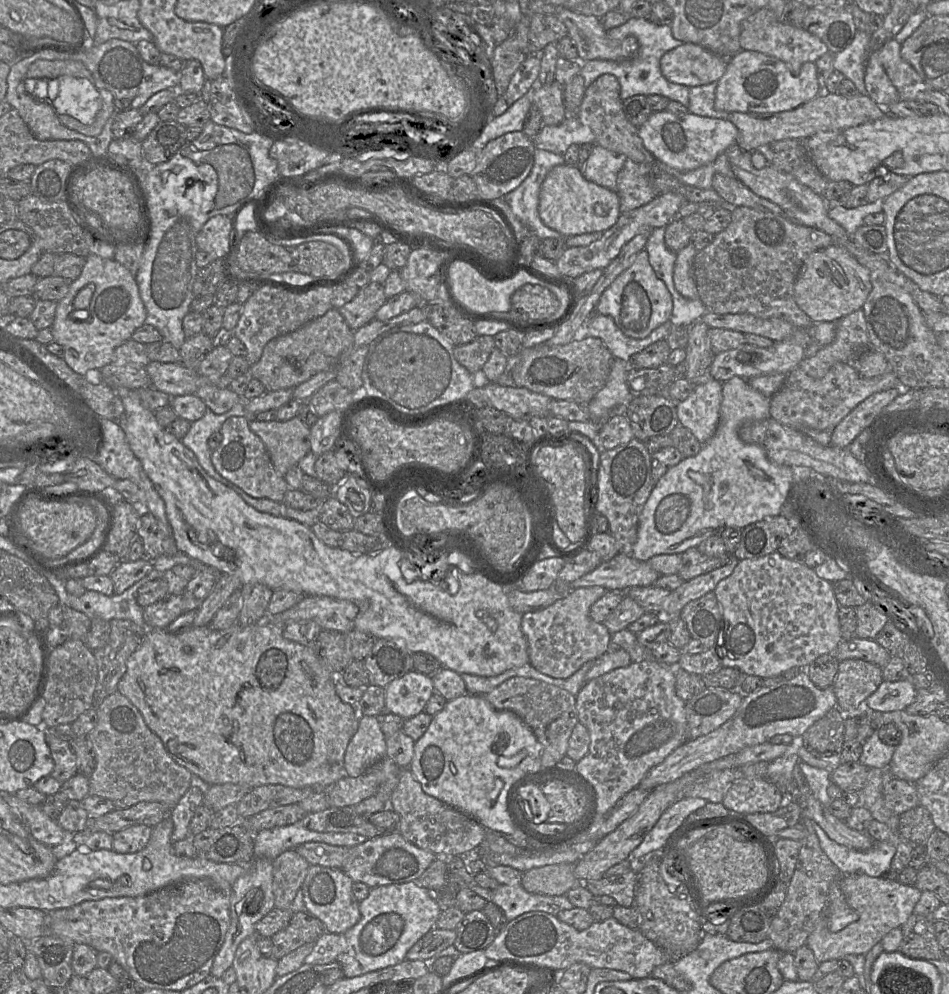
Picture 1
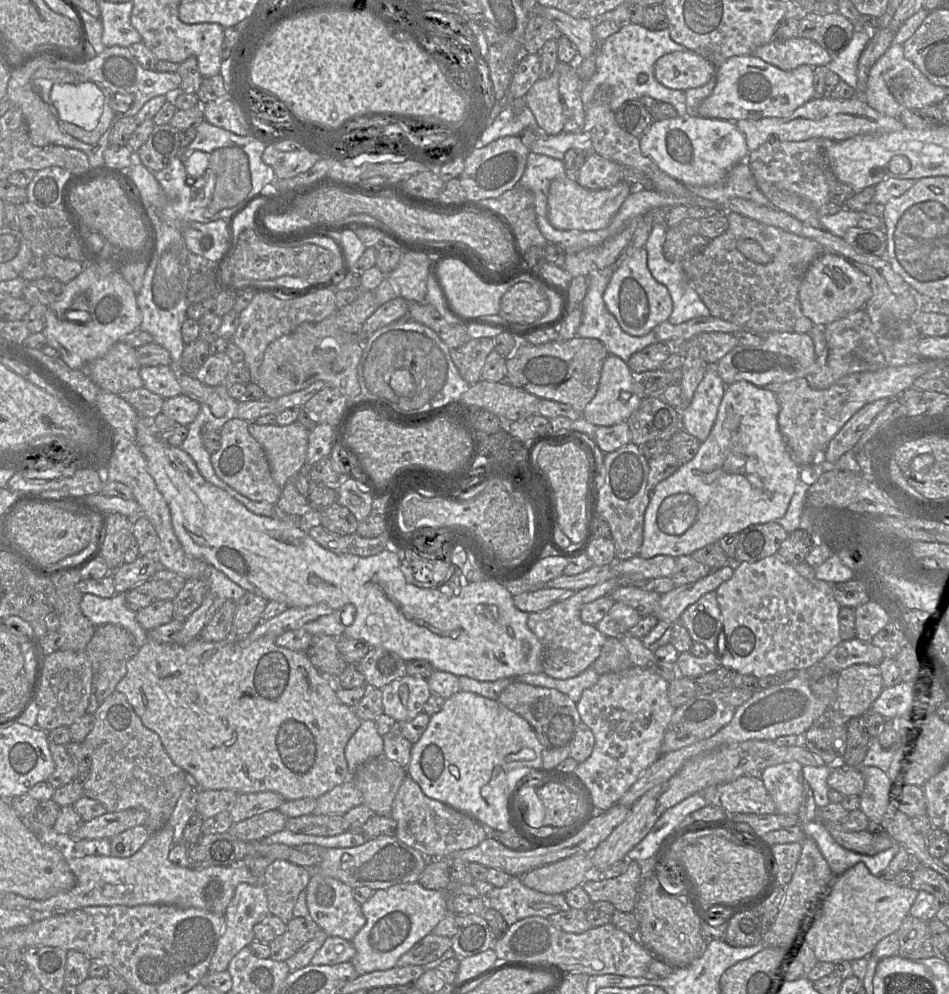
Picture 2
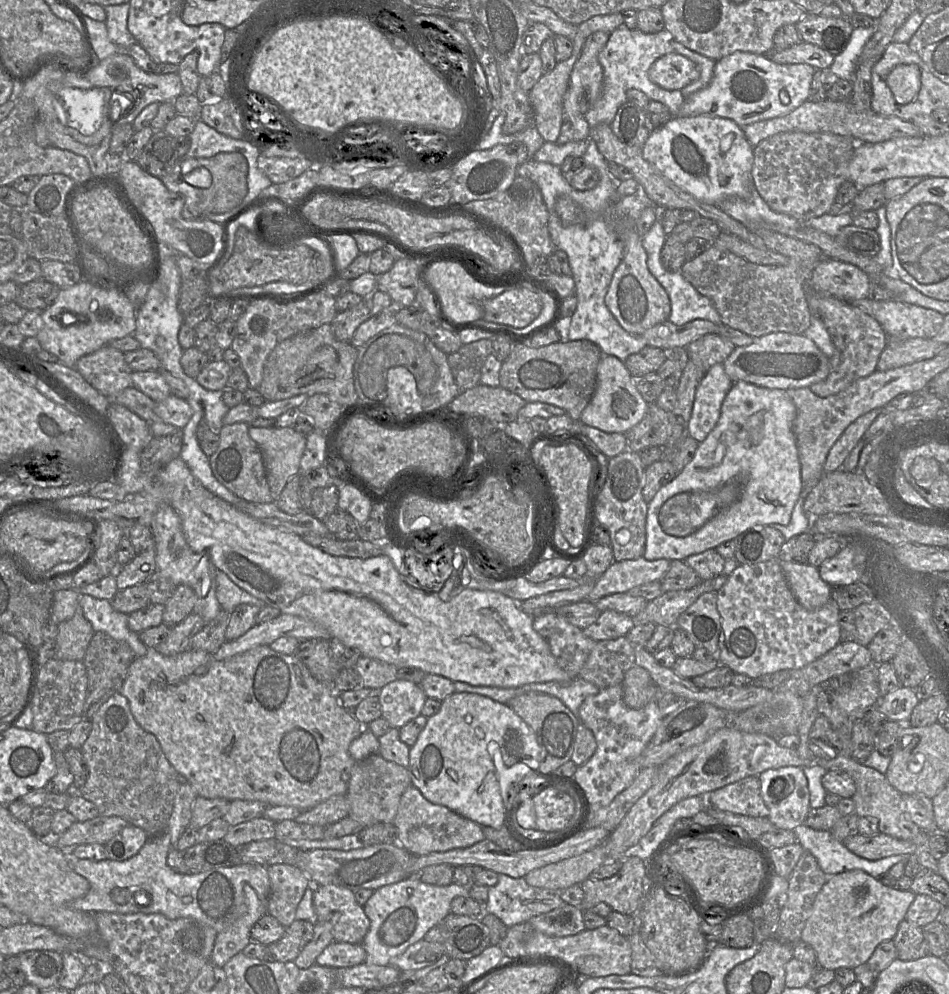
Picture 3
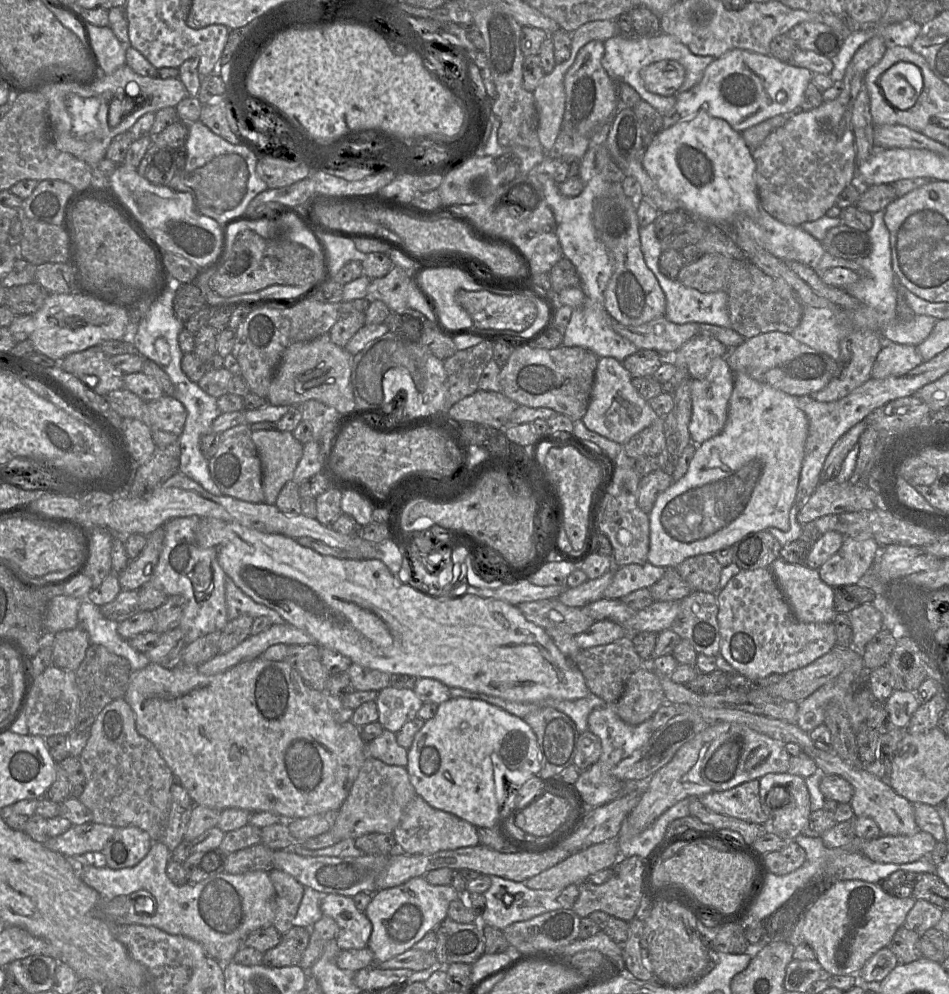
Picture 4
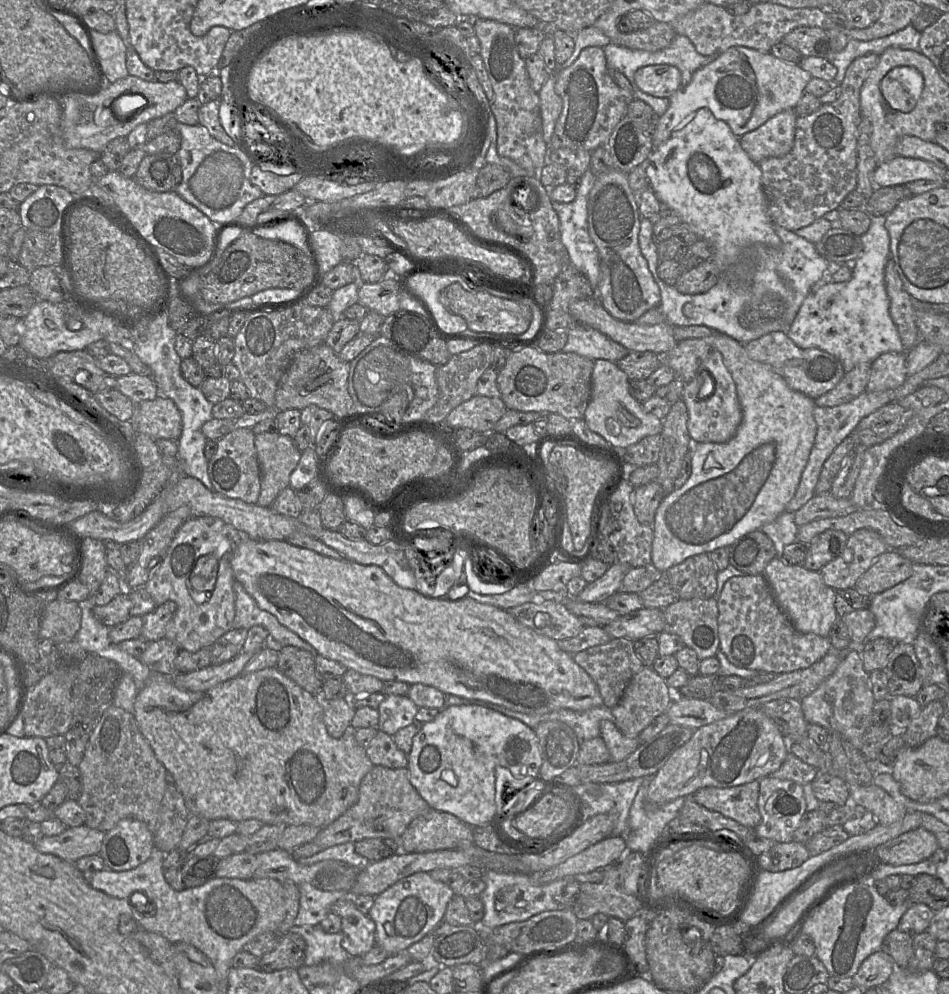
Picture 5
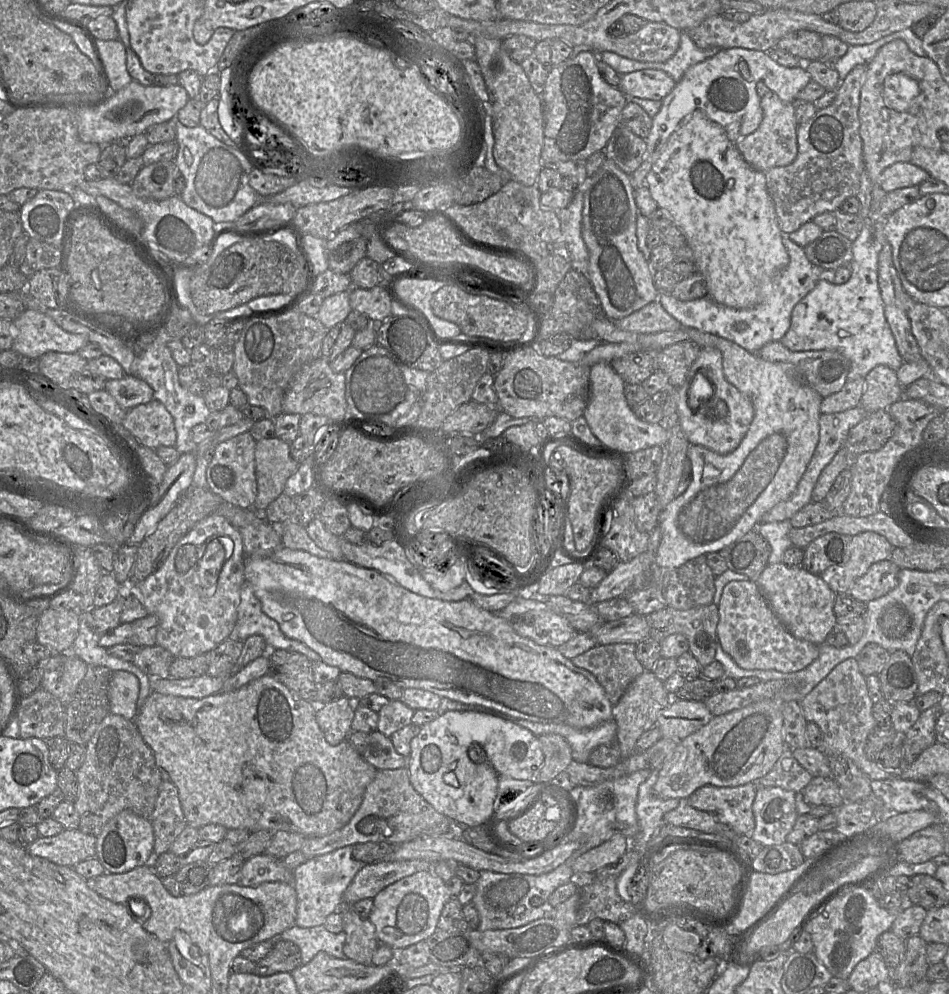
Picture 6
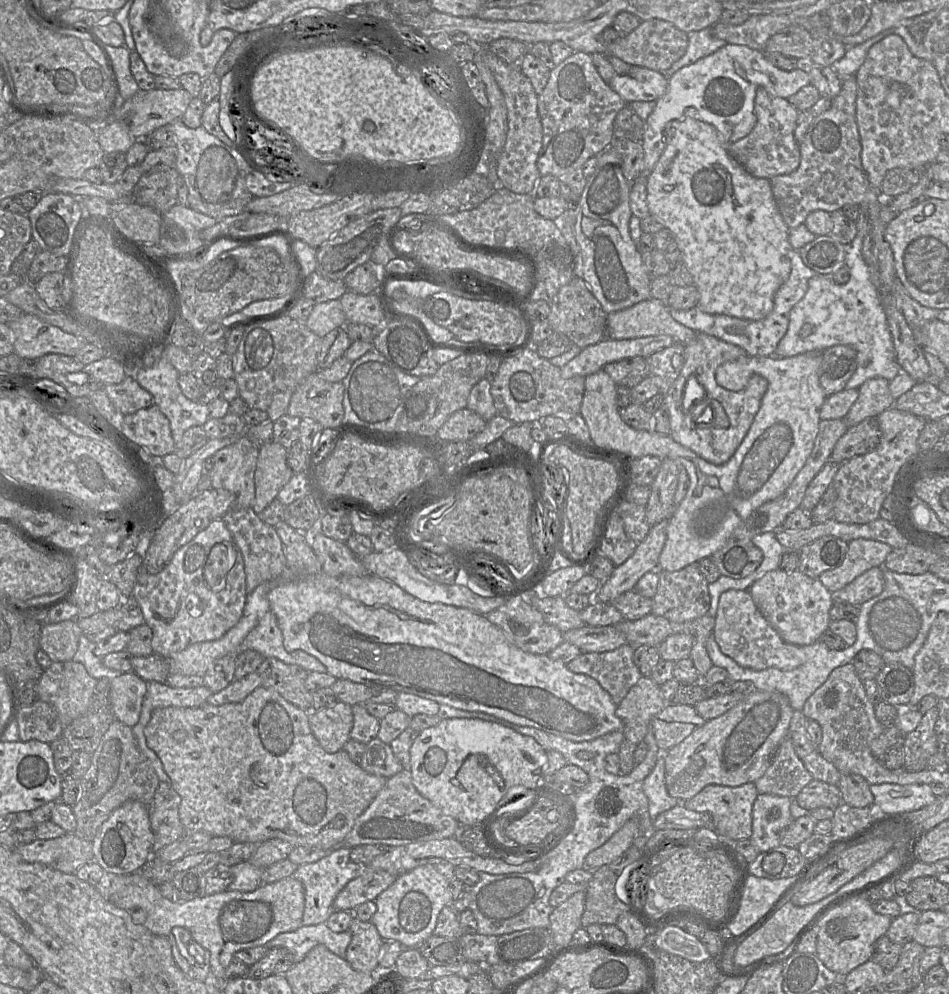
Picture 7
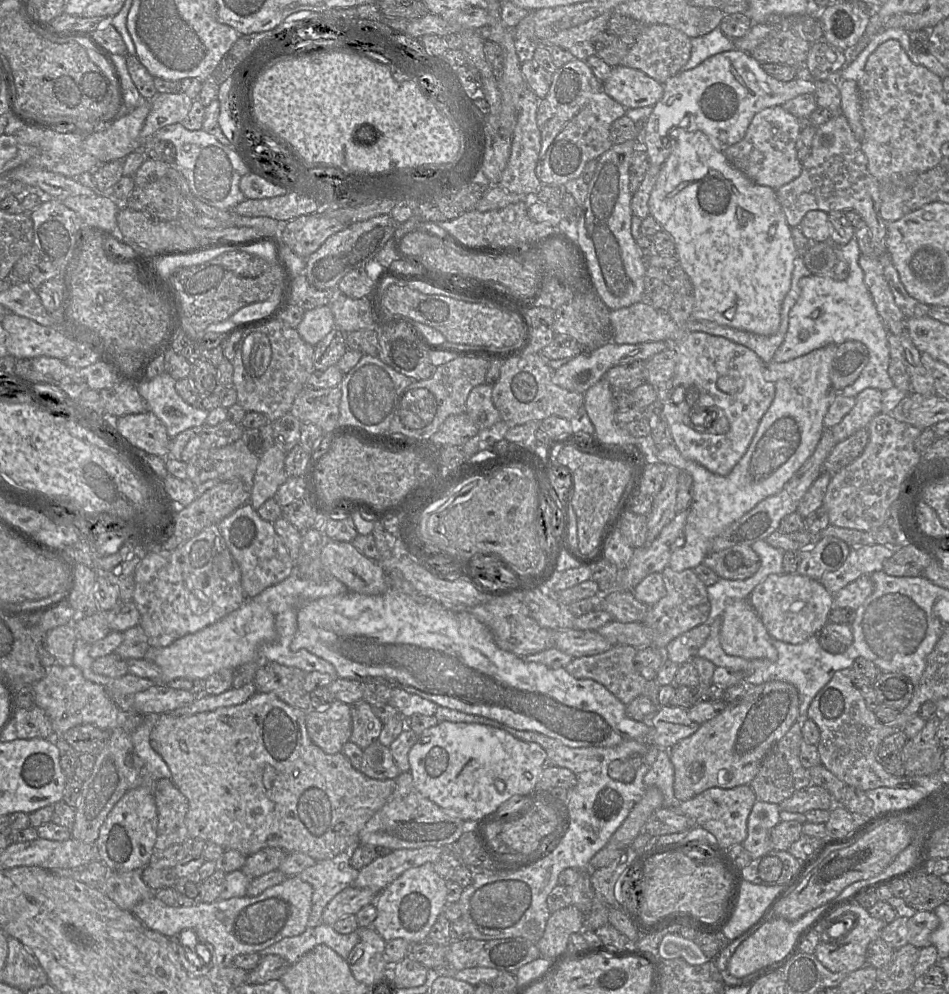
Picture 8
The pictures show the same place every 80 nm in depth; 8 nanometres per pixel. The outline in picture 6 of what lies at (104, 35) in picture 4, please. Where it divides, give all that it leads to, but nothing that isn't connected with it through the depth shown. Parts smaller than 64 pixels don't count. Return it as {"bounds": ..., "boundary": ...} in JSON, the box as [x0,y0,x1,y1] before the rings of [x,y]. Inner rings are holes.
{"bounds":[96,39,133,92],"boundary":[[[97,39],[96,43],[108,75],[110,92],[116,92],[133,80],[127,71],[126,48],[119,39]]]}

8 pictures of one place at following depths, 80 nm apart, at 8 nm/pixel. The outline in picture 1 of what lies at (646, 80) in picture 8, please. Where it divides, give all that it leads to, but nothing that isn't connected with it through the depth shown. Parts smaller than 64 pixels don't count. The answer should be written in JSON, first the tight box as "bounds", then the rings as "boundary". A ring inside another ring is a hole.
{"bounds":[660,43,729,88],"boundary":[[[682,43],[661,57],[660,68],[668,81],[690,88],[718,82],[726,71],[729,59],[700,45]]]}

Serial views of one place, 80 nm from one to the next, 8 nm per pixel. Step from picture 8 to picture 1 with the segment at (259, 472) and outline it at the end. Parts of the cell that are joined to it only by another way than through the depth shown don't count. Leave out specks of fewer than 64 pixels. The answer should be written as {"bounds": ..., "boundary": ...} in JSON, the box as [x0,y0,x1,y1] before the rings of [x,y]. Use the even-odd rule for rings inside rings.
{"bounds":[249,416,310,477],"boundary":[[[297,416],[287,421],[252,420],[249,427],[261,439],[275,470],[283,477],[310,451],[310,427]]]}

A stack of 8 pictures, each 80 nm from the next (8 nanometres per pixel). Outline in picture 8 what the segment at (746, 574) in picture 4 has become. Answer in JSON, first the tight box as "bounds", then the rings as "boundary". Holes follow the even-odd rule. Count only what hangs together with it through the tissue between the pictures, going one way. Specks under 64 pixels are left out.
{"bounds":[720,599,777,660],"boundary":[[[748,599],[727,601],[721,617],[720,644],[726,654],[748,660],[777,659],[771,636]]]}

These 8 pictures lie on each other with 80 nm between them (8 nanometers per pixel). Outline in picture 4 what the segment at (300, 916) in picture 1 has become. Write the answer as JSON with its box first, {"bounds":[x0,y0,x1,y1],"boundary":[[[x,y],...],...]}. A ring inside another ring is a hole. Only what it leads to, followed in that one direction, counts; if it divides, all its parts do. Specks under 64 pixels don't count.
{"bounds":[262,926,310,968],"boundary":[[[292,926],[281,936],[278,945],[264,953],[262,964],[273,968],[299,965],[309,940],[310,928]]]}

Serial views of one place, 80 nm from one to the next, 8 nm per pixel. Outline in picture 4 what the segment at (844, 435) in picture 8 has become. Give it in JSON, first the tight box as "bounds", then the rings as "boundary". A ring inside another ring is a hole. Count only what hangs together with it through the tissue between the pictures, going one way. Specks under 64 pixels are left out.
{"bounds":[871,341,922,379],"boundary":[[[884,341],[875,359],[871,377],[882,379],[889,376],[901,376],[922,362],[916,346]]]}

